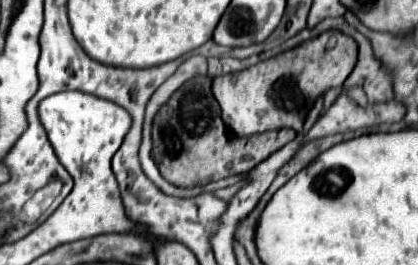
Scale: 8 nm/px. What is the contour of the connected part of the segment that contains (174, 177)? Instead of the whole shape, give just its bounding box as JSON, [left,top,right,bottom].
[152,75,294,185]

